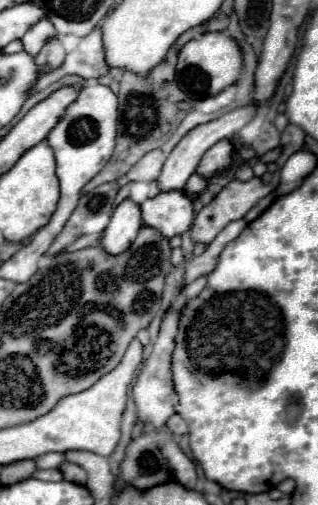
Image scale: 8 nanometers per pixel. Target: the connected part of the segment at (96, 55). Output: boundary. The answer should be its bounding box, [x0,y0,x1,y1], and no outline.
[37,28,109,92]

